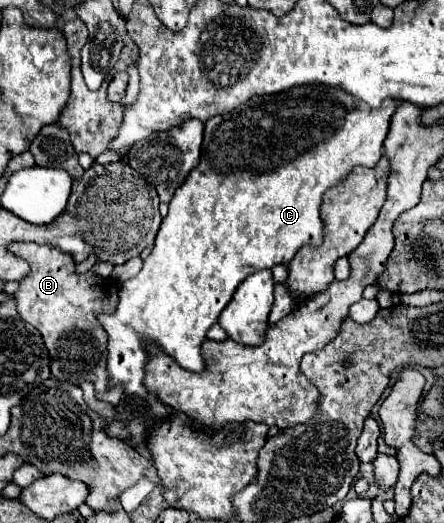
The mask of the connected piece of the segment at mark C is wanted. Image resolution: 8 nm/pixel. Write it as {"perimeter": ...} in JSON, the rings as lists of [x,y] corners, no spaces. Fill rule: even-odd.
{"perimeter":[[[315,83],[305,85],[305,87],[291,87],[287,91],[275,93],[275,95],[255,95],[251,97],[247,103],[239,105],[235,111],[225,113],[225,115],[215,115],[211,121],[205,123],[205,141],[203,141],[203,151],[201,151],[201,163],[189,173],[189,177],[185,179],[185,183],[175,191],[173,199],[169,201],[169,215],[163,219],[161,229],[157,233],[155,239],[155,247],[151,251],[151,255],[143,261],[141,271],[123,283],[121,291],[119,291],[119,305],[117,311],[113,315],[99,315],[99,323],[103,325],[103,329],[109,335],[109,361],[107,361],[107,369],[111,375],[111,383],[123,383],[127,387],[125,397],[121,399],[121,403],[117,405],[117,421],[107,423],[107,433],[111,437],[119,437],[123,441],[127,441],[127,437],[135,439],[135,443],[139,445],[139,449],[145,447],[145,437],[149,431],[149,425],[155,421],[165,421],[171,415],[171,407],[163,405],[159,399],[155,399],[153,393],[149,393],[143,387],[143,377],[145,377],[145,363],[147,363],[147,355],[141,349],[143,339],[153,339],[155,343],[159,343],[159,347],[163,347],[163,351],[177,359],[177,363],[183,369],[191,369],[191,371],[203,371],[205,369],[205,361],[201,357],[201,343],[205,341],[205,335],[209,331],[209,327],[217,321],[217,317],[221,315],[221,311],[225,309],[225,305],[231,301],[235,289],[239,287],[239,283],[243,283],[249,275],[253,275],[259,269],[271,269],[275,265],[287,265],[295,253],[299,251],[299,247],[303,245],[311,245],[317,247],[323,241],[323,222],[320,217],[321,201],[323,201],[323,193],[331,187],[337,185],[347,173],[351,173],[351,169],[355,165],[363,165],[363,167],[375,167],[375,155],[383,153],[383,141],[385,135],[389,131],[389,121],[395,113],[395,99],[389,99],[387,103],[383,103],[381,107],[373,109],[367,107],[365,103],[355,103],[355,99],[351,99],[351,95],[347,95],[345,91],[339,91],[339,87],[315,87]]]}

